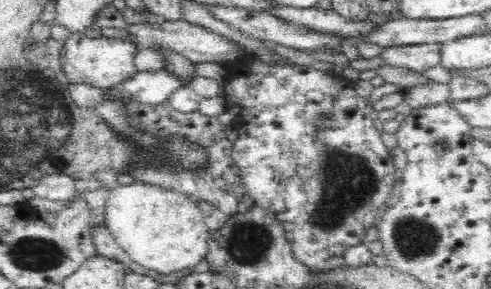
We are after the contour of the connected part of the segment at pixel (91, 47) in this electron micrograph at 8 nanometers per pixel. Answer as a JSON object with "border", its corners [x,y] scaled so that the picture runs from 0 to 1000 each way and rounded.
{"border":[[[147,114],[120,187],[128,266],[151,291],[181,291],[196,304],[232,301],[279,253],[271,208],[281,166],[277,149],[246,131],[179,131],[171,114]]]}

